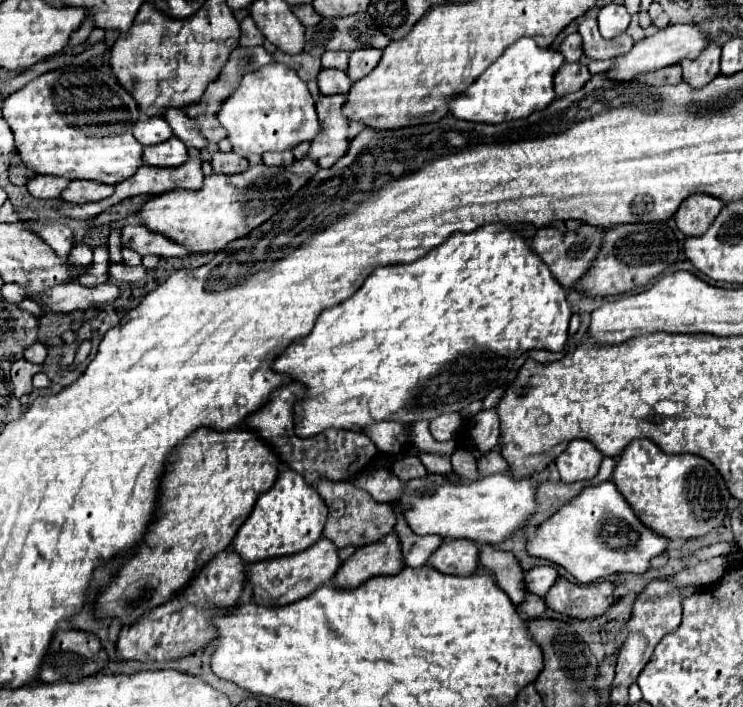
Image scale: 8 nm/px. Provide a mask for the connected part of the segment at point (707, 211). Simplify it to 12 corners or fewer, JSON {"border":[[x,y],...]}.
{"border":[[696,193],[682,201],[674,219],[688,237],[704,235],[722,199]]}

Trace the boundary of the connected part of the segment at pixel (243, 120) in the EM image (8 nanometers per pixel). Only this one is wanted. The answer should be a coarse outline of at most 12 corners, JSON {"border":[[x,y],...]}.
{"border":[[294,69],[242,75],[216,119],[232,151],[292,149],[320,133]]}

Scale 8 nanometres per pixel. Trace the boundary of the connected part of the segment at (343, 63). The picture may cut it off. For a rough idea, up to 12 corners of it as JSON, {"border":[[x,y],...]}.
{"border":[[326,51],[322,65],[346,71],[348,51]]}

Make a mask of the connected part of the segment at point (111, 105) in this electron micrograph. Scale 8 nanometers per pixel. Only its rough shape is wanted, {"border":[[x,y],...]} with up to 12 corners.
{"border":[[80,65],[2,101],[34,173],[116,185],[140,107]]}

